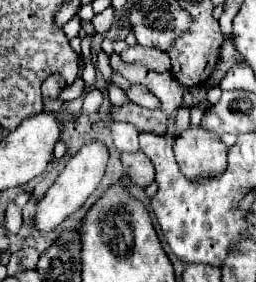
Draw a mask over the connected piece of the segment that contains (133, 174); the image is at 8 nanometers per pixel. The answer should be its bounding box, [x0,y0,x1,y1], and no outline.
[121,152,155,188]

